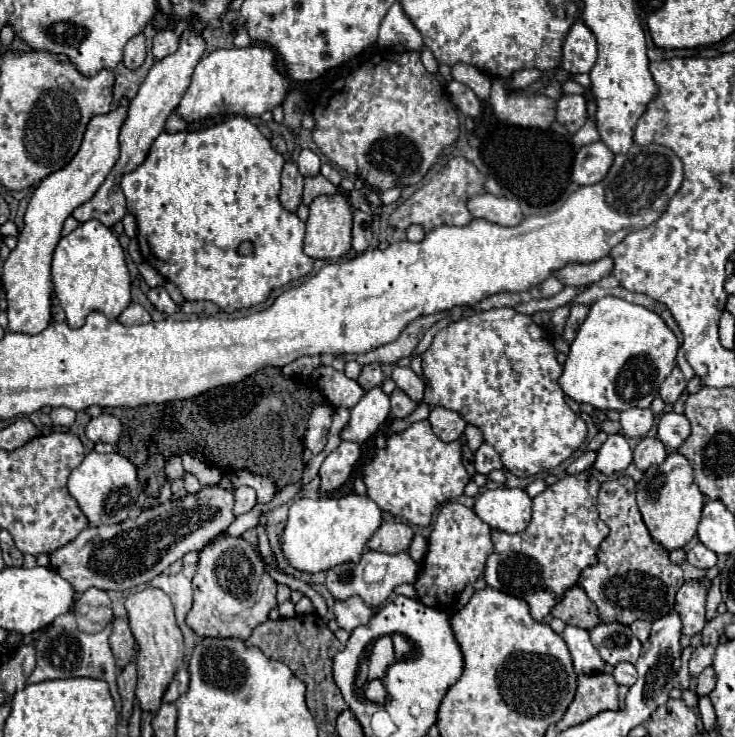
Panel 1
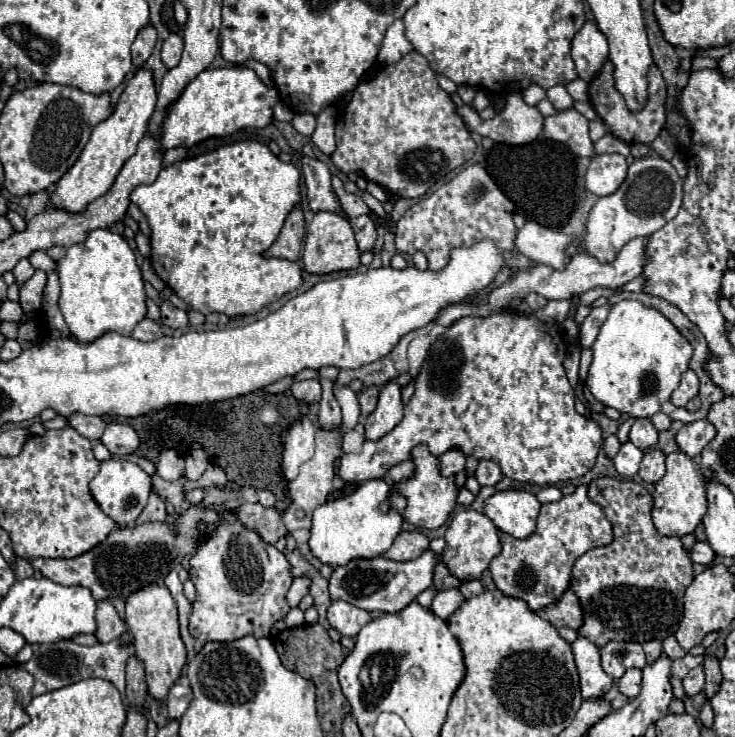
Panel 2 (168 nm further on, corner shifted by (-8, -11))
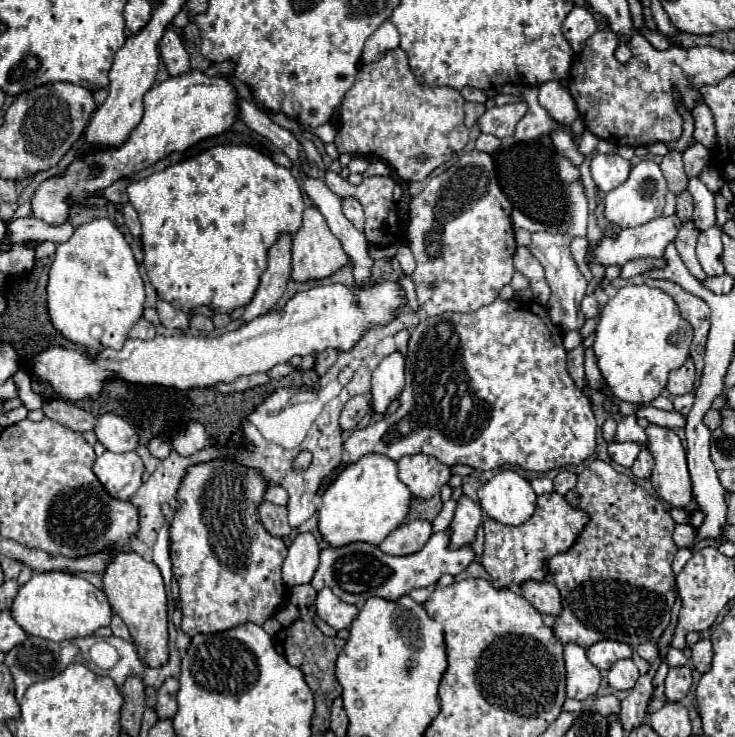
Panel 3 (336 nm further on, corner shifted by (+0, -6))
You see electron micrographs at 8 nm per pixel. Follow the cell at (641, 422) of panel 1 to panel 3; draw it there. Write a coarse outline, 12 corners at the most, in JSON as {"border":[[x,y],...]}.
{"border":[[635,415],[619,421],[615,439],[647,443],[647,433]]}

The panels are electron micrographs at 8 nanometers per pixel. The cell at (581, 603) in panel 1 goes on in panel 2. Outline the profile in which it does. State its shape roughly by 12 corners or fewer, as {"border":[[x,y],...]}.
{"border":[[569,588],[541,610],[555,628],[579,630],[583,612]]}

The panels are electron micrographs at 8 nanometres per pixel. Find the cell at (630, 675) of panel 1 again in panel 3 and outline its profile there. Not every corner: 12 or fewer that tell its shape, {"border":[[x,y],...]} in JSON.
{"border":[[633,659],[609,669],[613,689],[633,689],[639,671]]}

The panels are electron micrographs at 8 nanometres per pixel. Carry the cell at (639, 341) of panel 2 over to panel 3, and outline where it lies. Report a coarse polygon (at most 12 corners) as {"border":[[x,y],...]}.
{"border":[[627,285],[593,353],[619,401],[645,405],[687,361],[693,329],[669,295]]}

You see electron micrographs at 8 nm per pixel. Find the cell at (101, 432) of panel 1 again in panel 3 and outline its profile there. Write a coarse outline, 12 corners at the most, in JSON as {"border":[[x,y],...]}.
{"border":[[119,415],[97,419],[97,441],[113,453],[137,449],[135,429]]}

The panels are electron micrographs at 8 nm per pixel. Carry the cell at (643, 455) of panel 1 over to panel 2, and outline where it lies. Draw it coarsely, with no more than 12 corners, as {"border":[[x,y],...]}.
{"border":[[645,452],[639,476],[649,484],[665,476],[665,454]]}

